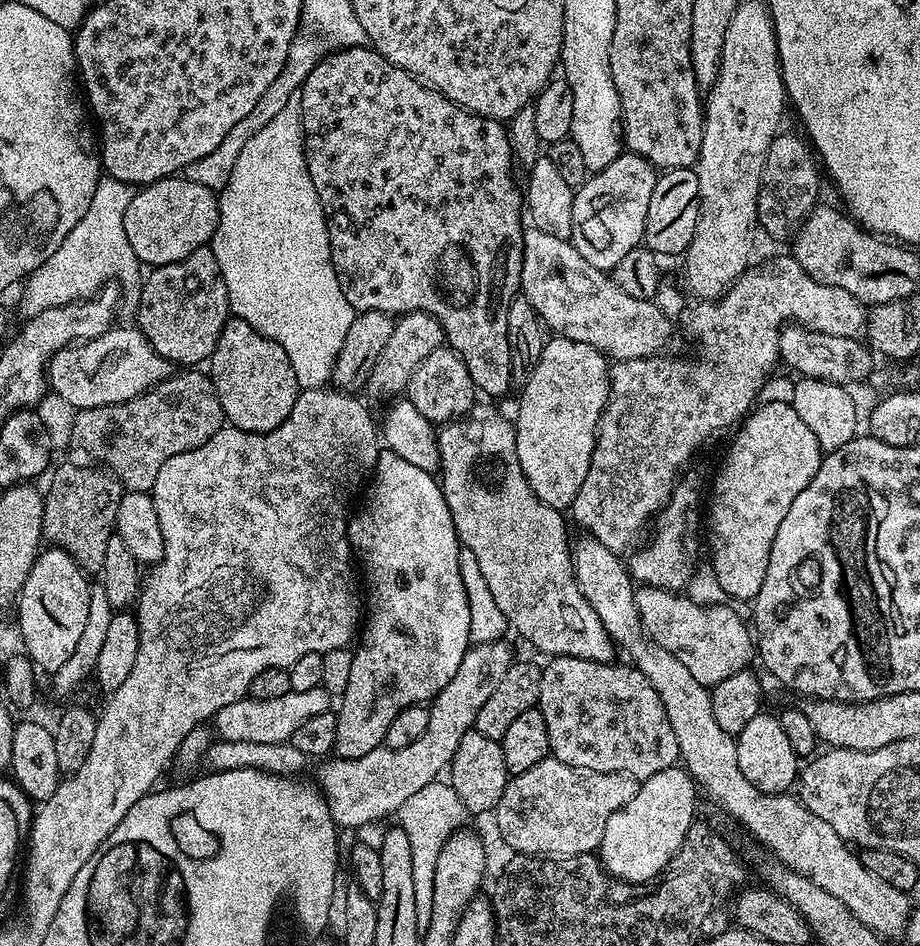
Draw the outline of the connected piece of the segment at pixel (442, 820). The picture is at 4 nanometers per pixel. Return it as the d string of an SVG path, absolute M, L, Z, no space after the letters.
M437 778L431 784L422 786L414 798L406 798L406 802L398 813L398 826L410 838L410 854L414 862L414 890L416 896L416 909L418 910L418 926L423 930L427 928L432 917L432 887L436 878L436 863L445 844L451 839L453 833L461 827L459 825L466 819L464 804L458 794L452 789L451 783Z

